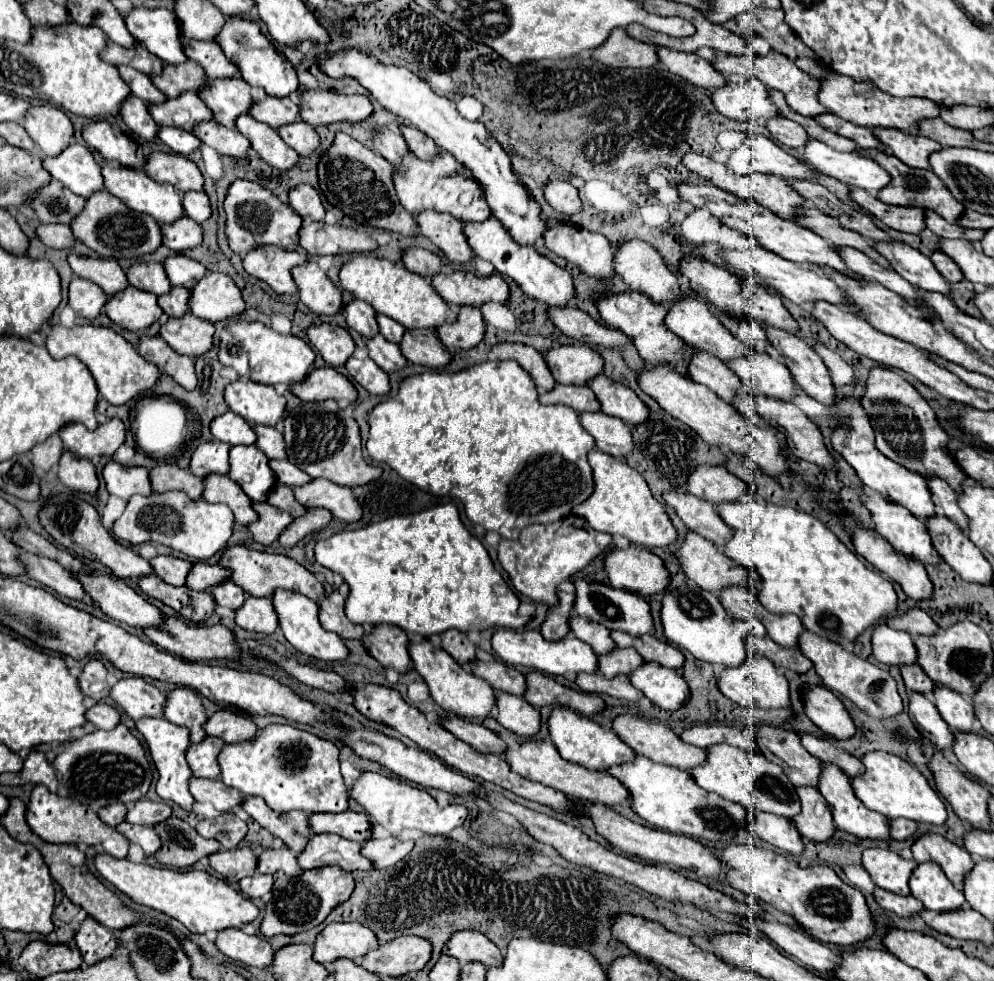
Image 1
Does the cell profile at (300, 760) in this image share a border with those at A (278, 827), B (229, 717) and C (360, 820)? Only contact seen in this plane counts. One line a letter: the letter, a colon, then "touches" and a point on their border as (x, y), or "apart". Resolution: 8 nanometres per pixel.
A: touches (274, 809)
B: touches (244, 741)
C: touches (329, 813)

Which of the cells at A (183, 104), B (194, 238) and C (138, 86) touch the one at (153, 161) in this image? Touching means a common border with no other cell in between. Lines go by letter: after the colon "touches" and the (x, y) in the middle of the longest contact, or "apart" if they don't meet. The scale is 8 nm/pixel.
A: apart
B: apart
C: apart

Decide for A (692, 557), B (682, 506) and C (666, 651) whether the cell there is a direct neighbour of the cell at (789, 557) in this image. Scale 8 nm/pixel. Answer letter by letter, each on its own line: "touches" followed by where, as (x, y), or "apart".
A: touches (727, 556)
B: touches (727, 525)
C: apart

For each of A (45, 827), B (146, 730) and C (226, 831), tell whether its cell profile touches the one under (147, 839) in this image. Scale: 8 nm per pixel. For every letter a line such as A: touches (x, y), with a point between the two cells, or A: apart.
A: touches (122, 834)
B: apart
C: apart

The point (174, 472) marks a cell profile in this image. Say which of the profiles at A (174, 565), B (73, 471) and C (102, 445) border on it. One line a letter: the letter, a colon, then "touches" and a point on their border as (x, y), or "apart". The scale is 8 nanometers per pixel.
A: apart
B: apart
C: apart

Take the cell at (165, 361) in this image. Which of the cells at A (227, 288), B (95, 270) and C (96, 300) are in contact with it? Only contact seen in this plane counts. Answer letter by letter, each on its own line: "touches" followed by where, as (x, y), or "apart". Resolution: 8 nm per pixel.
A: apart
B: apart
C: apart

